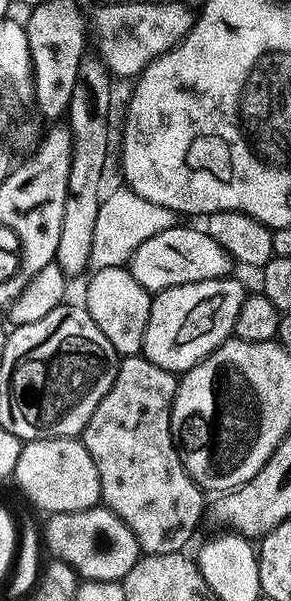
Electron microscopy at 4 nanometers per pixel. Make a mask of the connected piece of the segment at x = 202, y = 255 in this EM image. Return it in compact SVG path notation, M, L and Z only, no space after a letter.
M169 229L159 235L148 236L133 254L129 270L133 278L149 293L192 285L203 281L221 281L232 269L235 260L208 232L195 229Z

